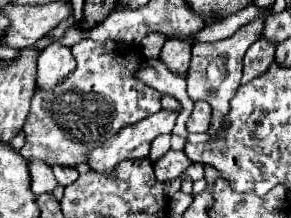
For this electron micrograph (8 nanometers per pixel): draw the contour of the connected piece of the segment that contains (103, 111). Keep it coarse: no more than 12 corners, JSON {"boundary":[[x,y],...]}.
{"boundary":[[116,40],[72,46],[76,70],[36,90],[26,160],[74,168],[162,94]]}

